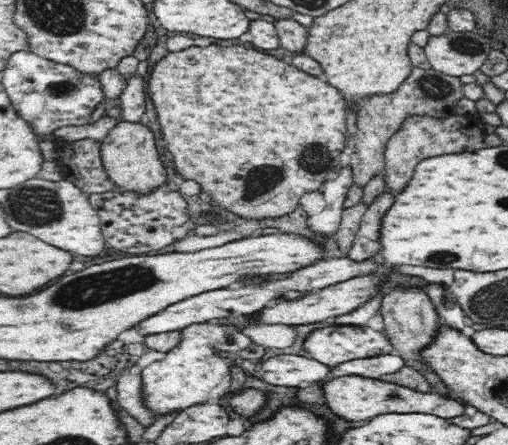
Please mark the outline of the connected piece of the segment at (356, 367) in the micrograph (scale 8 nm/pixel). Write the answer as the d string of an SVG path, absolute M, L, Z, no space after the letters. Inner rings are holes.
M396 353L377 356L377 358L361 358L353 362L345 362L335 366L329 376L351 376L359 374L365 378L381 378L385 374L399 372L405 366L405 361Z

